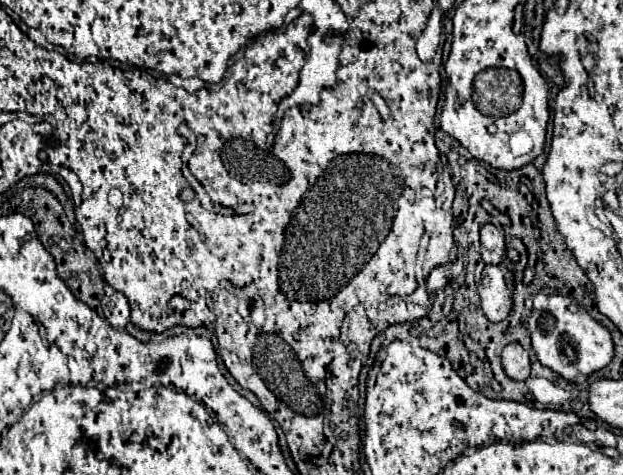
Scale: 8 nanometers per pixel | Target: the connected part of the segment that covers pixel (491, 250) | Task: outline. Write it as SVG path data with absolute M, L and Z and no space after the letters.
M493 224L481 228L481 258L485 264L499 264L507 248L503 230L497 230Z

